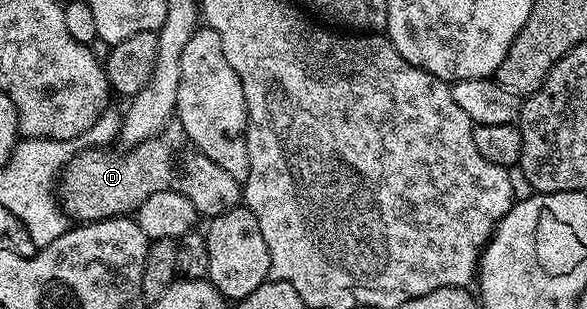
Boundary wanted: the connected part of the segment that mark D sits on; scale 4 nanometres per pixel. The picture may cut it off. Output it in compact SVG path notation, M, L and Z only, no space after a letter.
M171 123L163 131L159 131L159 135L121 151L125 153L108 153L111 151L105 147L85 147L82 150L82 153L81 150L74 152L73 158L65 164L59 178L61 208L65 210L66 217L77 223L136 214L143 199L147 199L147 195L155 195L155 191L175 191L191 199L195 211L205 219L212 219L236 209L243 201L242 182L231 179L231 175L227 175L223 167L211 163L207 155L200 153L189 142L189 136L177 123Z

